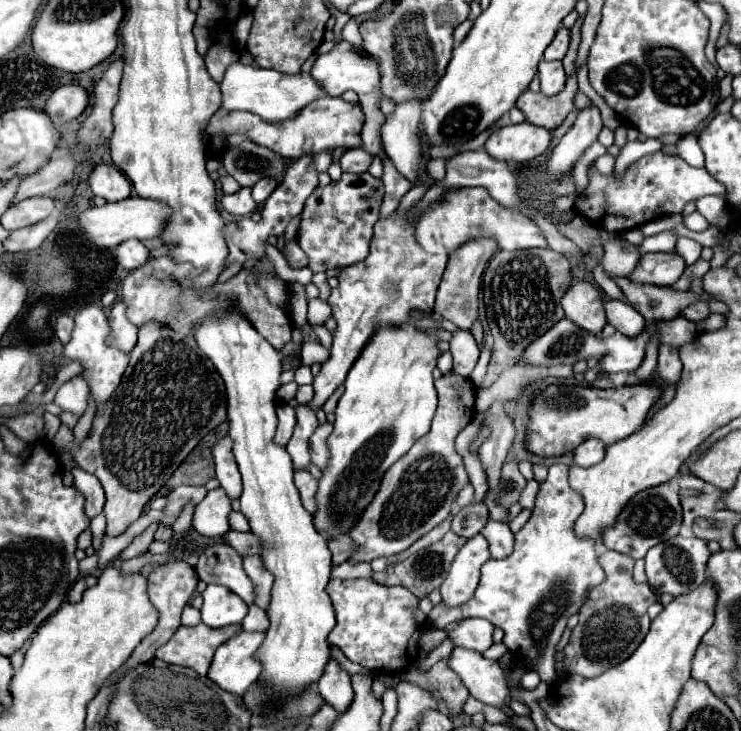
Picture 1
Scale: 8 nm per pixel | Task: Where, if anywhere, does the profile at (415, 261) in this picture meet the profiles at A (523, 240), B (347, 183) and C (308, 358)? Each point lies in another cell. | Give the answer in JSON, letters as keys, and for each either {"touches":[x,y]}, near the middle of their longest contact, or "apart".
{"A":{"touches":[415,233]},"B":{"touches":[369,248]},"C":{"touches":[328,358]}}

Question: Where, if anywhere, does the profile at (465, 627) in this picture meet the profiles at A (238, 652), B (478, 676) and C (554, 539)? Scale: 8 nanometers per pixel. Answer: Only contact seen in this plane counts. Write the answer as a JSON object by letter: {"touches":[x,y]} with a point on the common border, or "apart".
{"A":"apart","B":{"touches":[469,648]},"C":{"touches":[479,617]}}

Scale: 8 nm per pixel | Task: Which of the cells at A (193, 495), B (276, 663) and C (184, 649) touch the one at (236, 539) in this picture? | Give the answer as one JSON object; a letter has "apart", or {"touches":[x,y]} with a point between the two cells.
{"A":"apart","B":{"touches":[258,540]},"C":"apart"}

